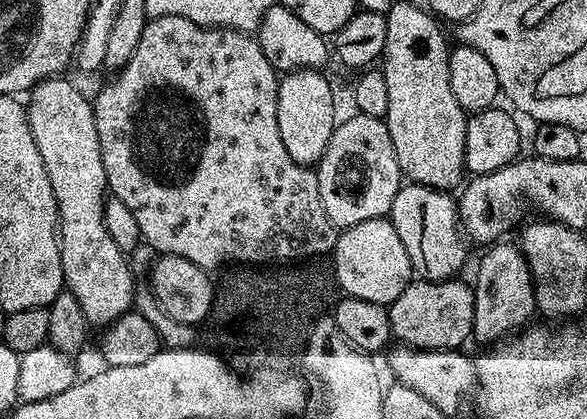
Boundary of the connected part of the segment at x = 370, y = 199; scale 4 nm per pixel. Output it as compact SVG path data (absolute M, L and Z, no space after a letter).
M359 112L353 115L345 122L343 119L332 131L324 154L315 167L318 192L322 196L326 216L330 216L337 228L391 215L394 196L402 185L398 156L390 140L387 121Z

